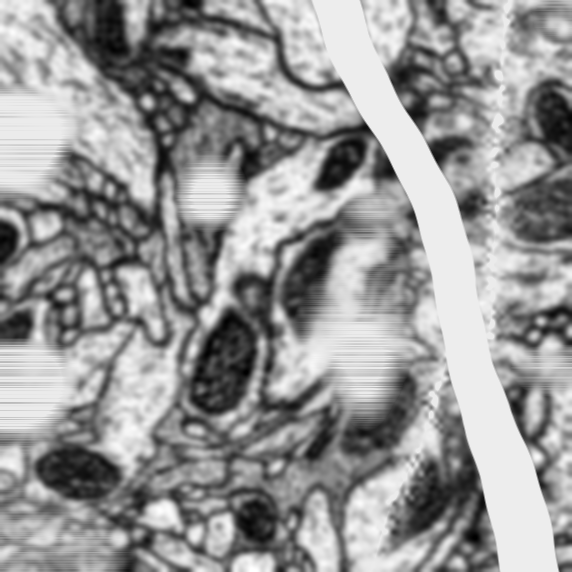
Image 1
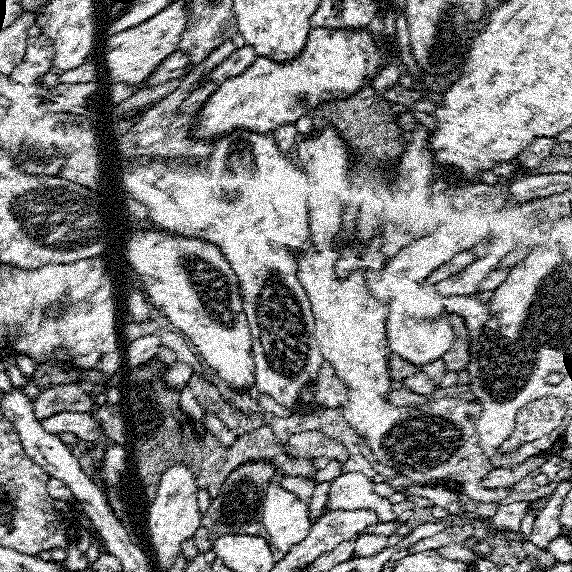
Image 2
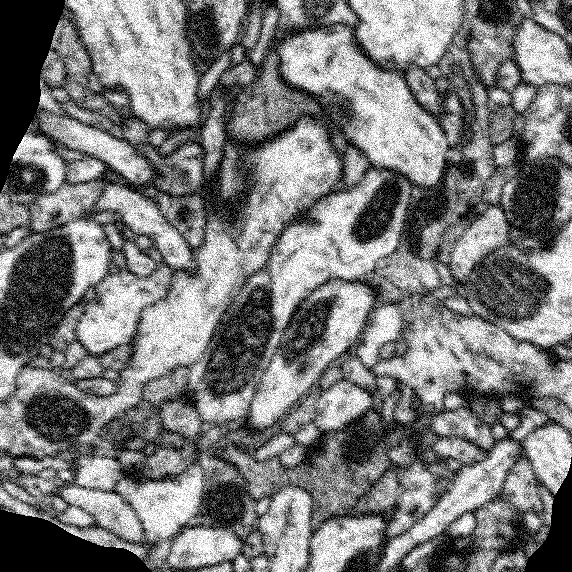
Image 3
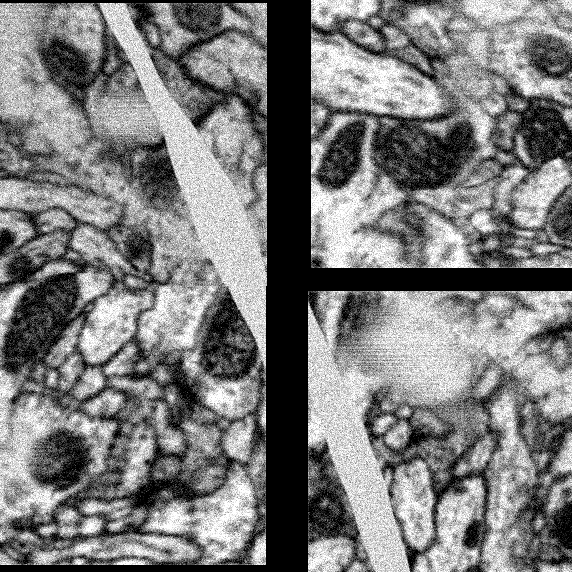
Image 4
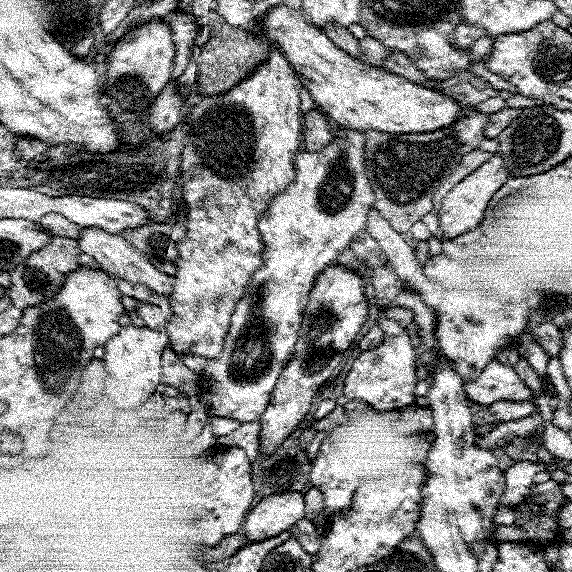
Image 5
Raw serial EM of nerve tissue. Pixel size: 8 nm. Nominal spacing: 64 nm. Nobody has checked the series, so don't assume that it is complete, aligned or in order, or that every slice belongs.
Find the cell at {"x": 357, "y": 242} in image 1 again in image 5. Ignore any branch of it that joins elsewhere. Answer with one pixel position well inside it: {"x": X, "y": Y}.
{"x": 337, "y": 311}

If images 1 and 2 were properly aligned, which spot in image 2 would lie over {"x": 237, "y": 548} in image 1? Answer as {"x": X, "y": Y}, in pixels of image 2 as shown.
{"x": 265, "y": 536}

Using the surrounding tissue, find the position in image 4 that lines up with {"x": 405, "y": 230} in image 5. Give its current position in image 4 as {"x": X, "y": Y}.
{"x": 459, "y": 214}

